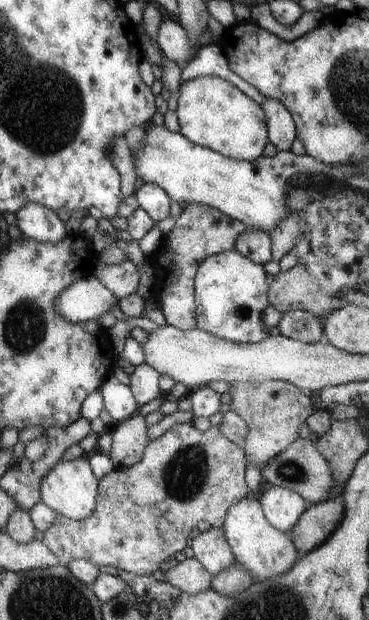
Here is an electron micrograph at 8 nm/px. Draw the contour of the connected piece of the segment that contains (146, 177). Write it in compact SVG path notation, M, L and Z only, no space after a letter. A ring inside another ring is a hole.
M153 125L144 132L144 146L130 151L130 154L136 178L160 186L172 202L209 206L245 227L268 233L288 216L286 186L290 176L322 169L311 156L298 156L292 151L276 151L272 157L262 155L252 162L234 160L210 148L192 144L180 133L170 132L163 125Z

